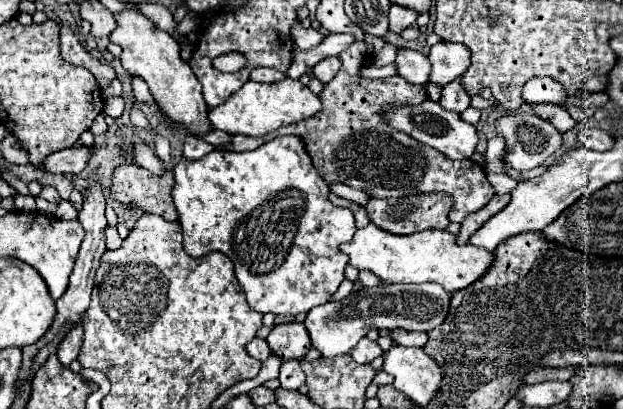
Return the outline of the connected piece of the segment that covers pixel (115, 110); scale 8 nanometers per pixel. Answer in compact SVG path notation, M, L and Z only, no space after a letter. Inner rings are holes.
M114 97L112 101L111 99L112 98L108 98L105 100L106 107L104 110L102 110L102 112L105 115L109 115L112 118L116 119L123 113L125 102L122 97Z

